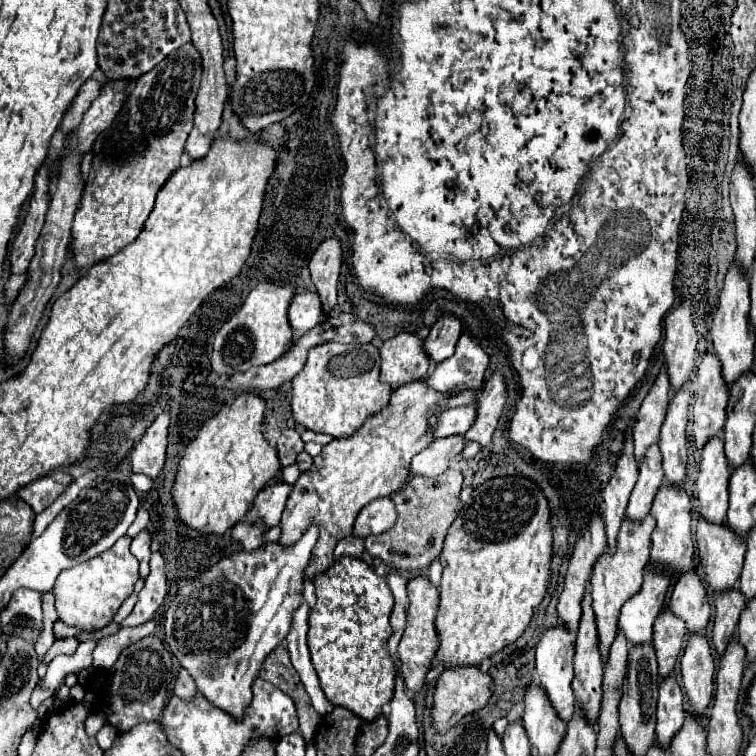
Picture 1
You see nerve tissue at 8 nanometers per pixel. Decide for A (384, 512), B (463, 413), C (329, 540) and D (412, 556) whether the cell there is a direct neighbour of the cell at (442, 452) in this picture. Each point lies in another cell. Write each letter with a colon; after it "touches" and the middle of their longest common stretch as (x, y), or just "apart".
A: apart
B: touches (449, 435)
C: touches (415, 454)
D: touches (432, 476)

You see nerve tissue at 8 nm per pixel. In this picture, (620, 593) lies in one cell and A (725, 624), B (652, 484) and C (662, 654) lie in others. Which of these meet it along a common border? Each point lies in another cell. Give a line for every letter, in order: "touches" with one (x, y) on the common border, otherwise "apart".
A: apart
B: touches (634, 521)
C: apart

